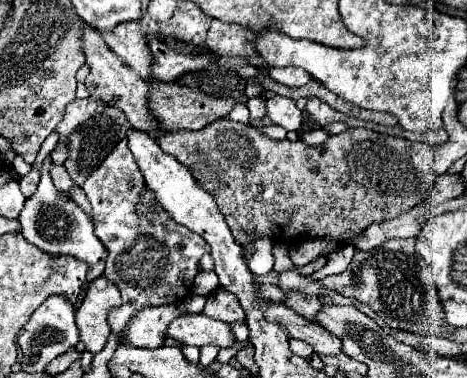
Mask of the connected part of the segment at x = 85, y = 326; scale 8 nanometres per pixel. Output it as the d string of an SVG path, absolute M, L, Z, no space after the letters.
M99 277L93 283L89 283L89 289L75 315L79 327L79 339L85 343L85 349L89 353L93 355L99 353L107 343L107 337L111 333L107 323L107 313L111 307L117 305L121 305L121 297L111 281Z

